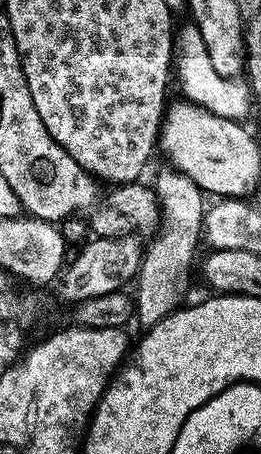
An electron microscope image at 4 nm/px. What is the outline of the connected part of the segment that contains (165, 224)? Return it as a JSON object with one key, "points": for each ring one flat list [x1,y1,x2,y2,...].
{"points":[[167,169,154,182,154,190,163,212,162,226,152,248,149,246,144,254,144,264,140,266,138,284,140,296,135,296,138,323,144,329,156,327,166,321,174,312,185,306,184,298,188,295,188,274,196,263,196,250,202,247,204,233,204,216,206,214,205,192,190,177,175,169]]}

